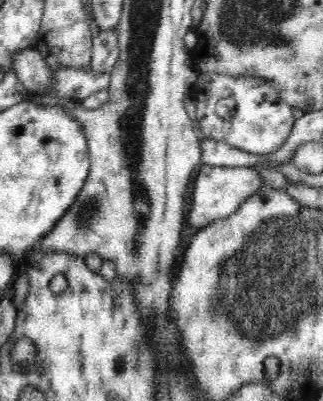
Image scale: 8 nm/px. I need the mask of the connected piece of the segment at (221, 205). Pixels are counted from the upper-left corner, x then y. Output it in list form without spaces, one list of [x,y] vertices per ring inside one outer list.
[[[202,165],[195,178],[192,189],[191,210],[188,223],[196,230],[204,229],[208,224],[233,214],[247,197],[253,196],[264,186],[264,179],[258,168],[240,168],[239,166]]]

